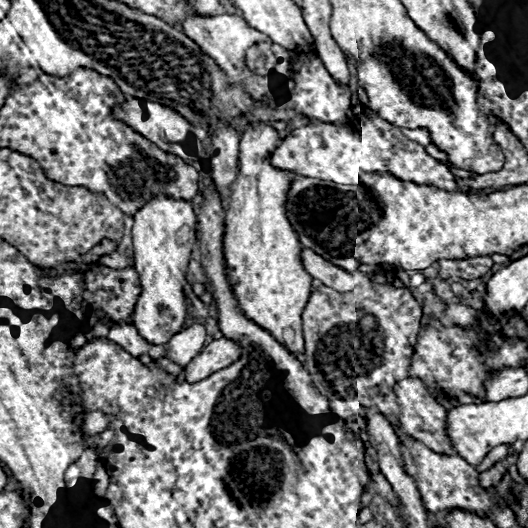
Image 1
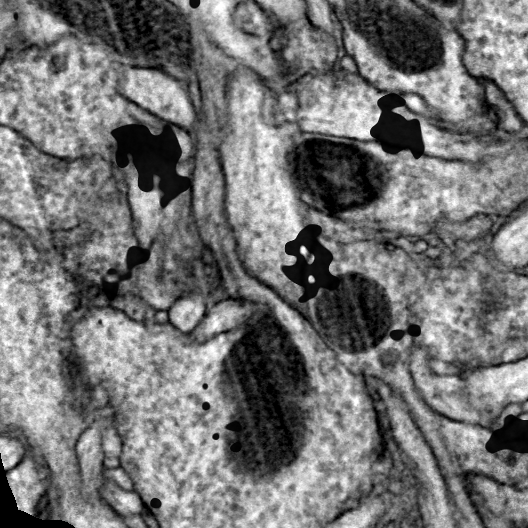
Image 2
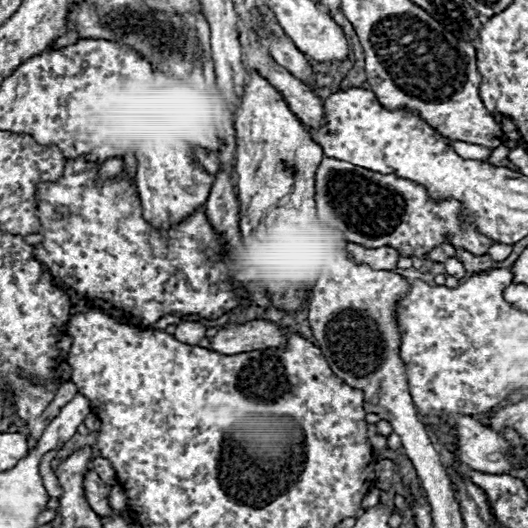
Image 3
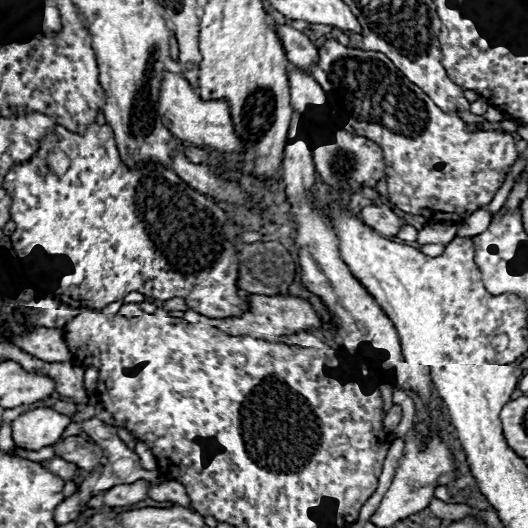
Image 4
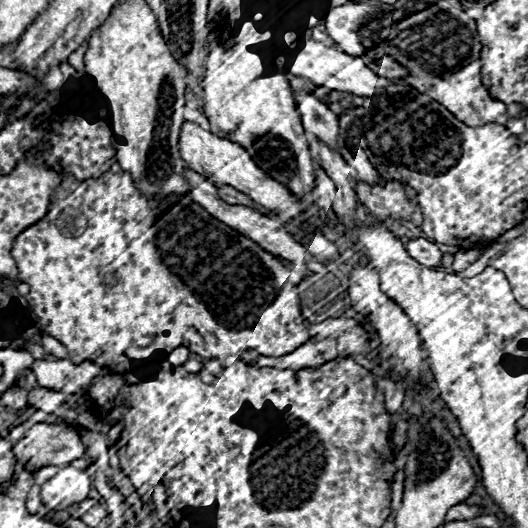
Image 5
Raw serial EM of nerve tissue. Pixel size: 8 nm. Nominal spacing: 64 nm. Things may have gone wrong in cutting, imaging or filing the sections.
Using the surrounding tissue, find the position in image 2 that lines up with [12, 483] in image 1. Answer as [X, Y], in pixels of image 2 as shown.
[25, 458]

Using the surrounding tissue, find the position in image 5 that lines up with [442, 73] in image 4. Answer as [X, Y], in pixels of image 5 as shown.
[482, 92]

